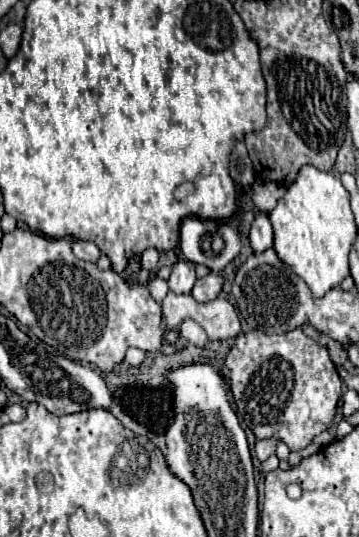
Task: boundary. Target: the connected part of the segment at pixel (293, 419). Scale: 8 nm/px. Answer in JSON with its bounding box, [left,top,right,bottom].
[226,329,342,451]

